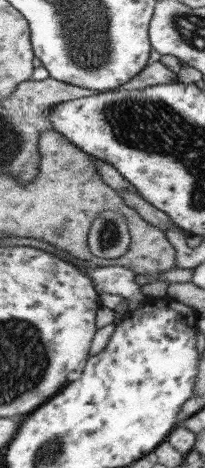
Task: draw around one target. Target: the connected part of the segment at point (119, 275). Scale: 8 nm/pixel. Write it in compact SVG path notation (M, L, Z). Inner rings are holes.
M55 252L51 254L86 274L94 284L94 291L99 295L99 302L101 303L107 302L111 295L120 296L120 298L128 300L129 311L134 311L146 298L141 293L141 286L135 283L135 275L137 274L126 266L95 267L88 265L86 267L85 265L74 264L71 260L67 260Z

